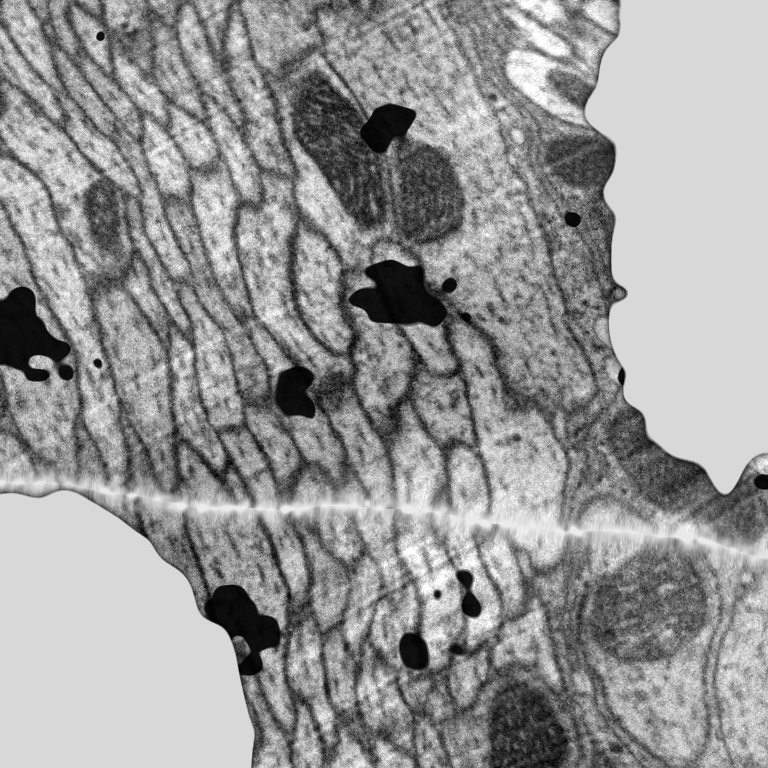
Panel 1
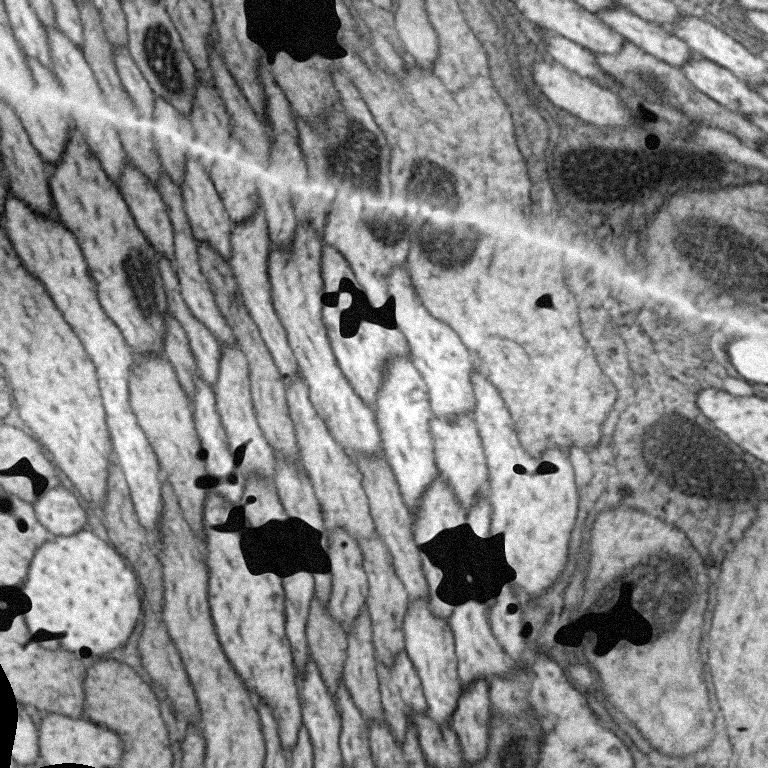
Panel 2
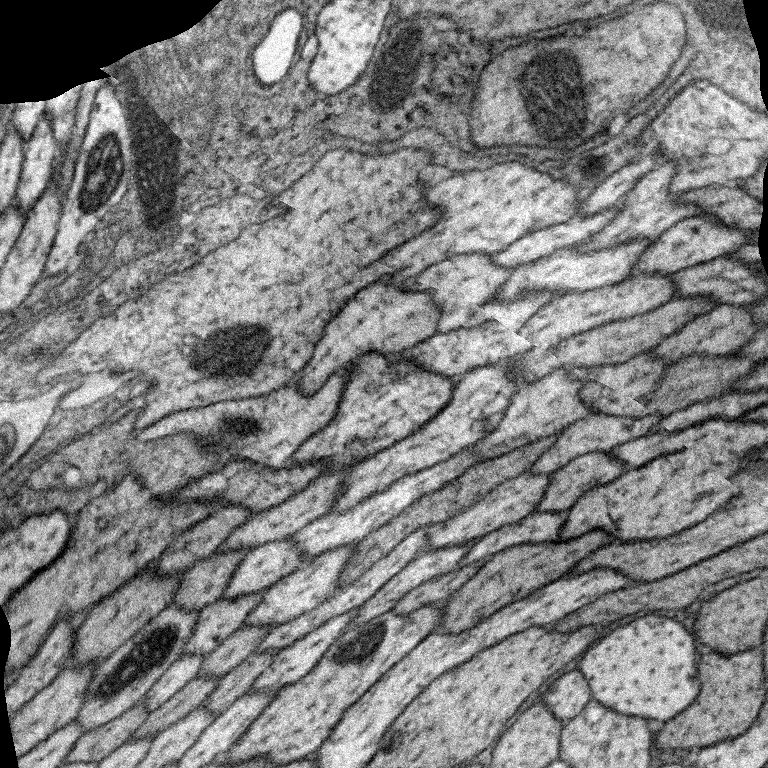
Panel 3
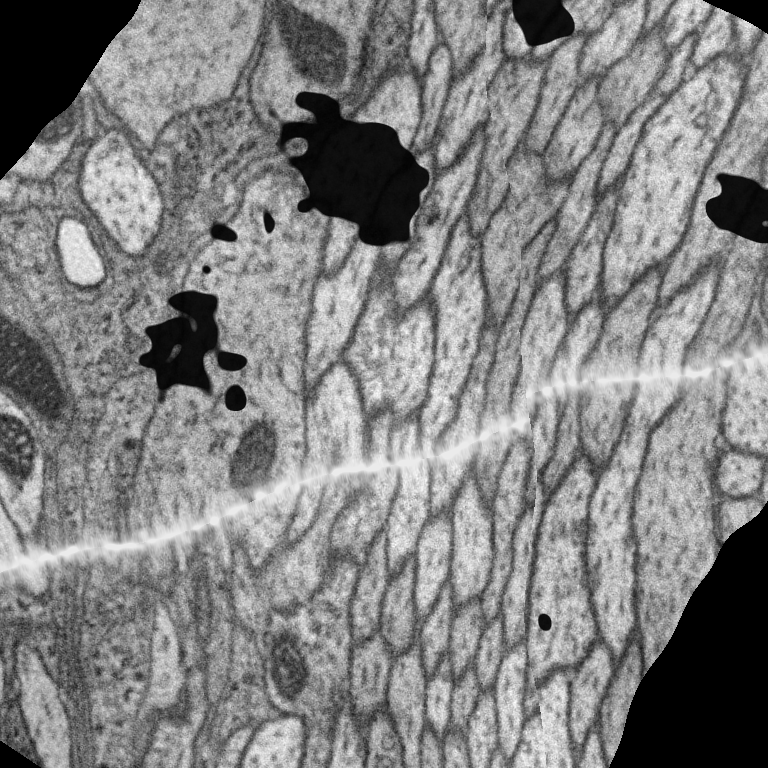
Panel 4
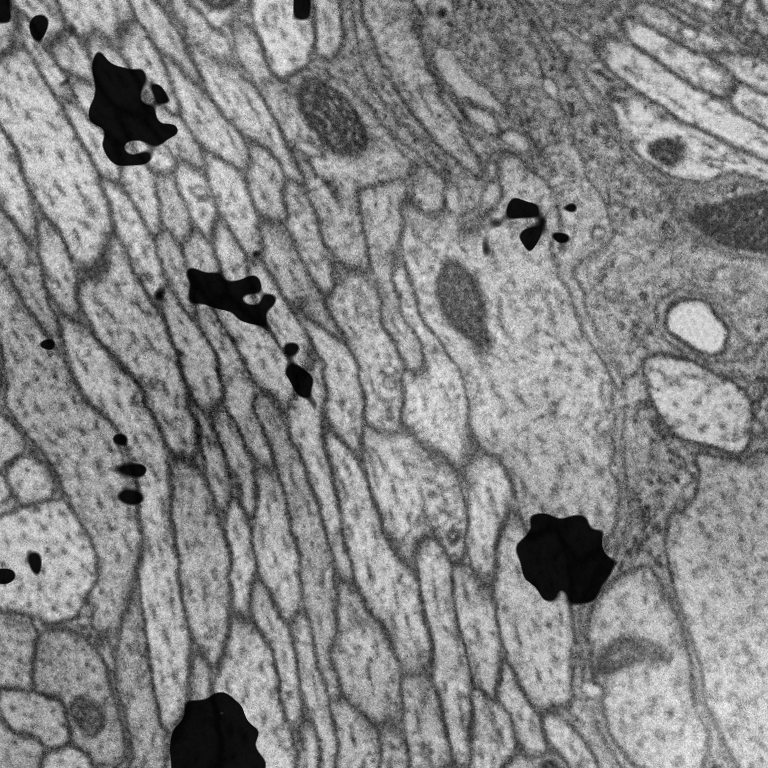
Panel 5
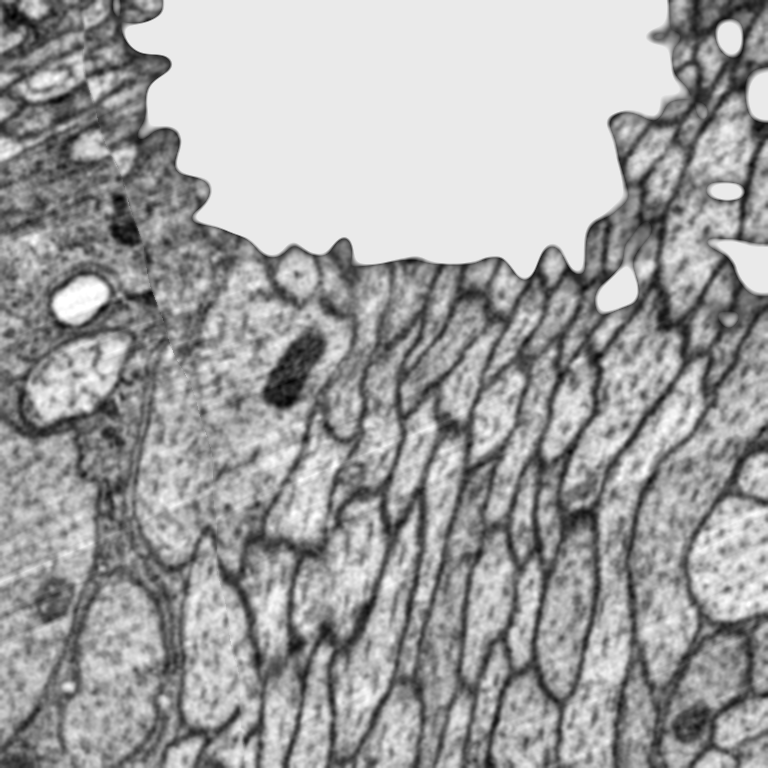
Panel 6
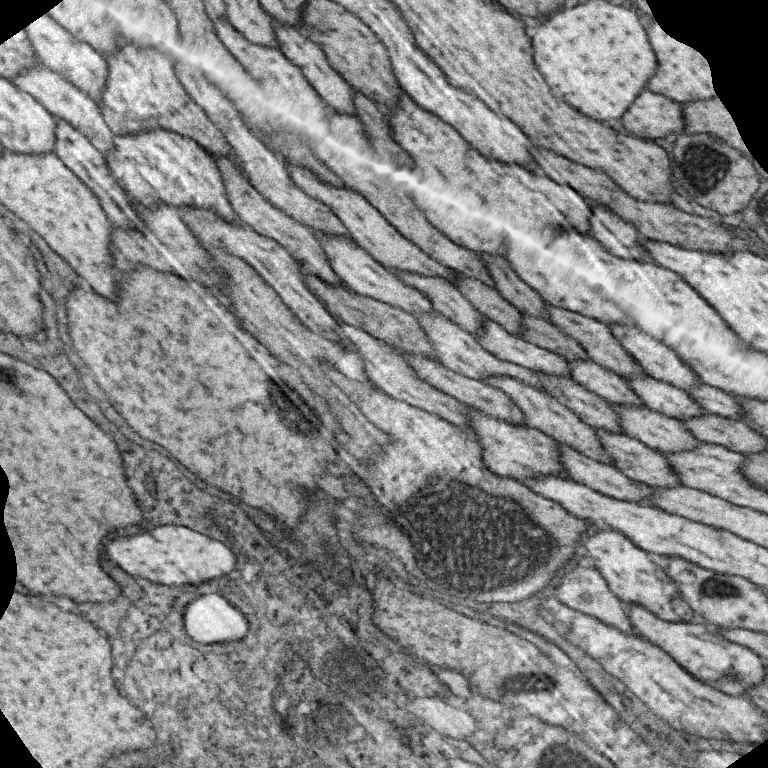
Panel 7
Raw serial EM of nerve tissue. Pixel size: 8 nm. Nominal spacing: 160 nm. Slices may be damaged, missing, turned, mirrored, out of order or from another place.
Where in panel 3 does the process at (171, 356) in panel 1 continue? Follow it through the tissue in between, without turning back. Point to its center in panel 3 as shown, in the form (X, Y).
(536, 529)

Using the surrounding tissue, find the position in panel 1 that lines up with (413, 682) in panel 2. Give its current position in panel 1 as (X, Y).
(416, 682)

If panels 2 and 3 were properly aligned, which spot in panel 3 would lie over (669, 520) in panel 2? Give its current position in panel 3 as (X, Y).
(464, 82)

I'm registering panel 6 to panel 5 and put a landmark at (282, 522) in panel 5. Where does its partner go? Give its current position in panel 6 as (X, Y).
(489, 532)

